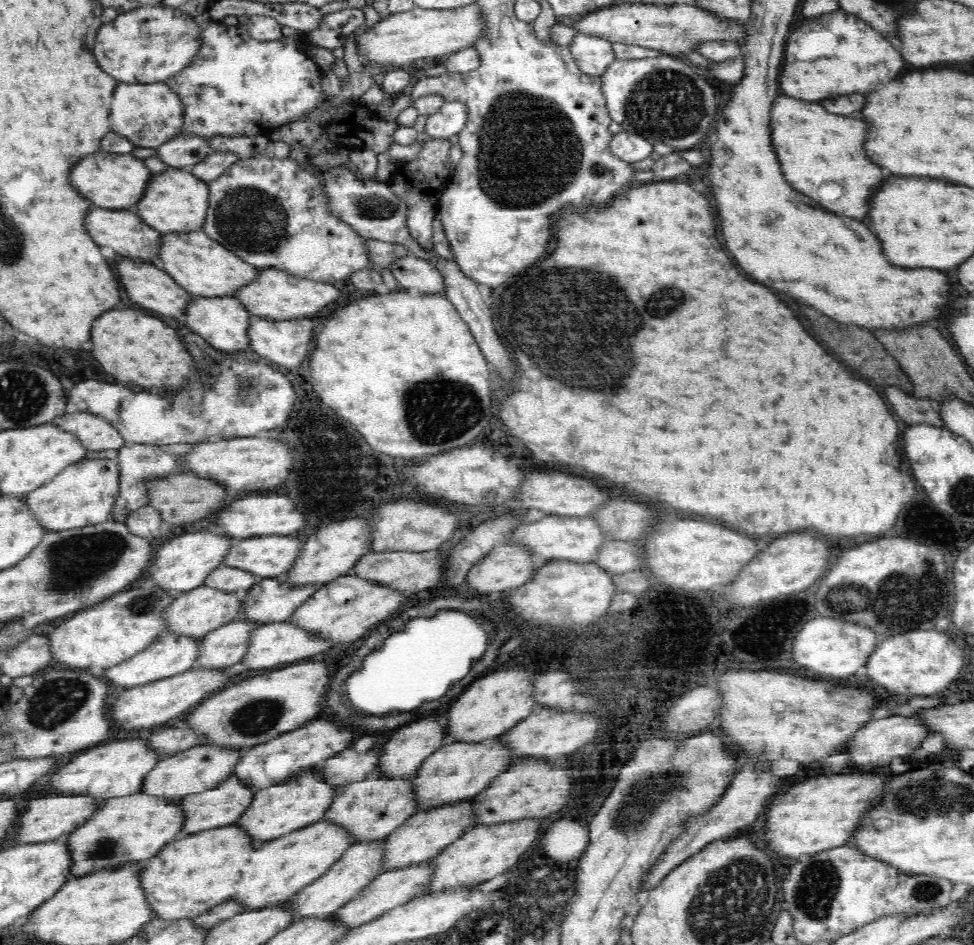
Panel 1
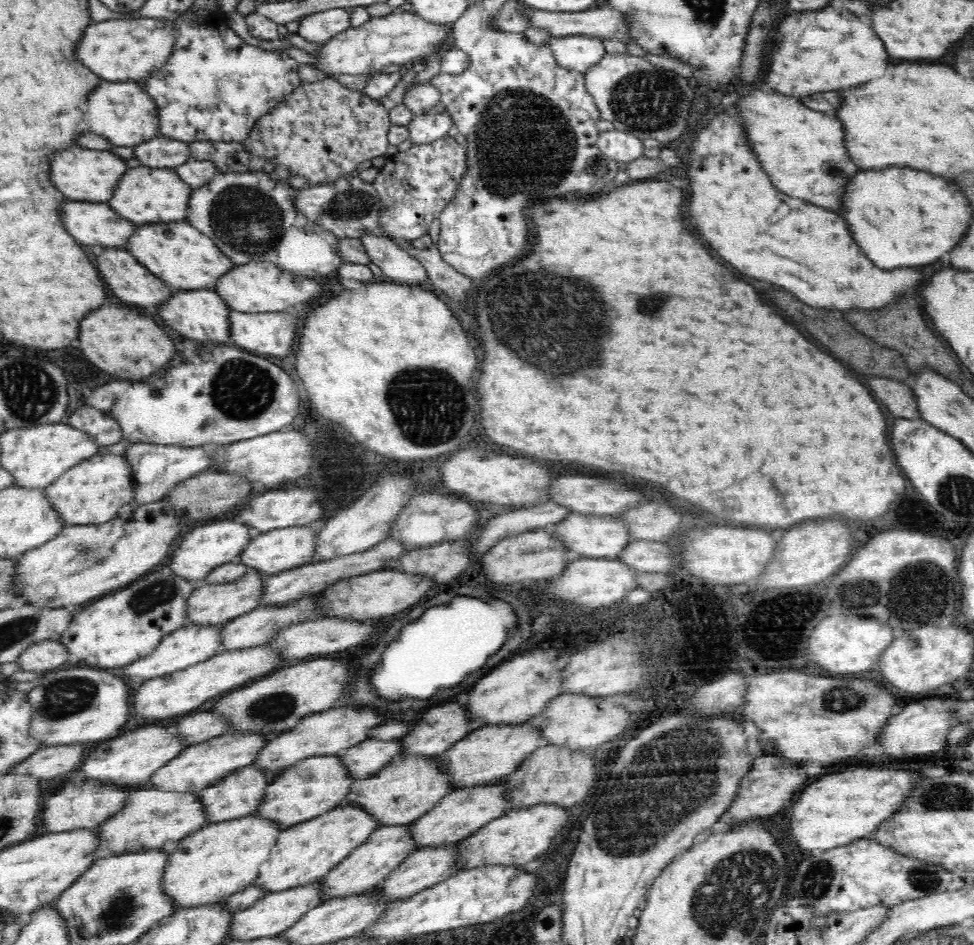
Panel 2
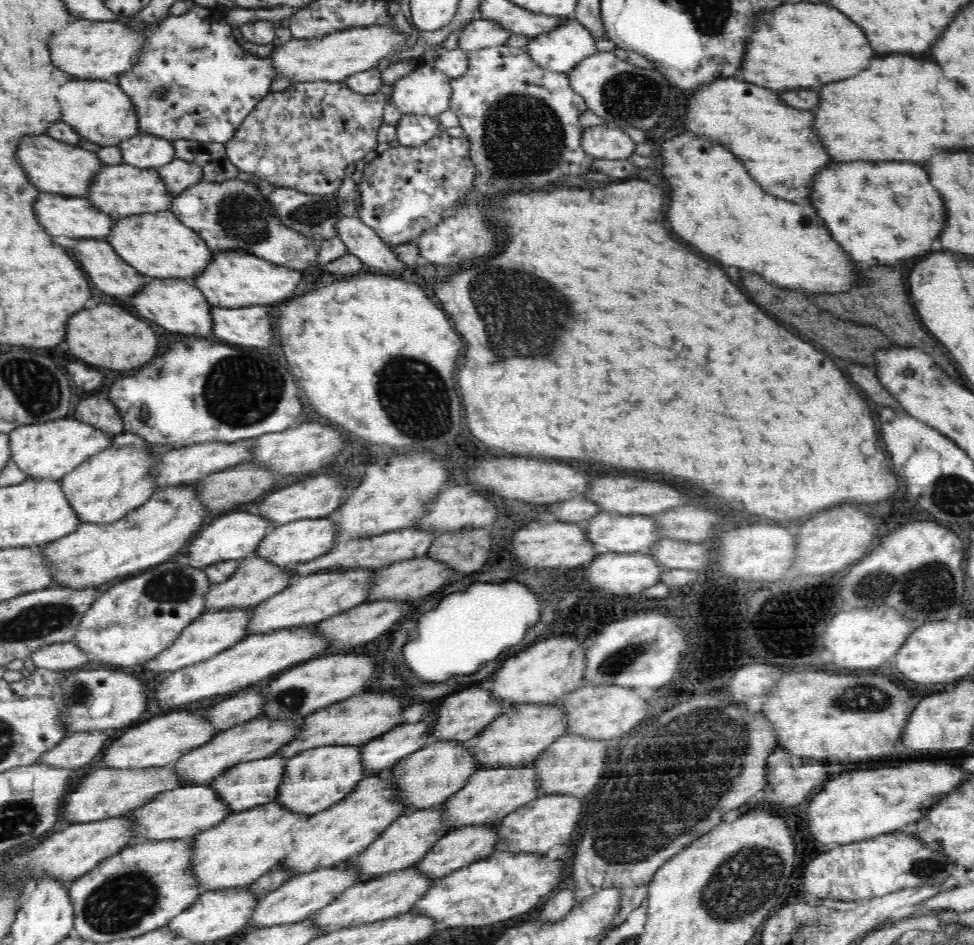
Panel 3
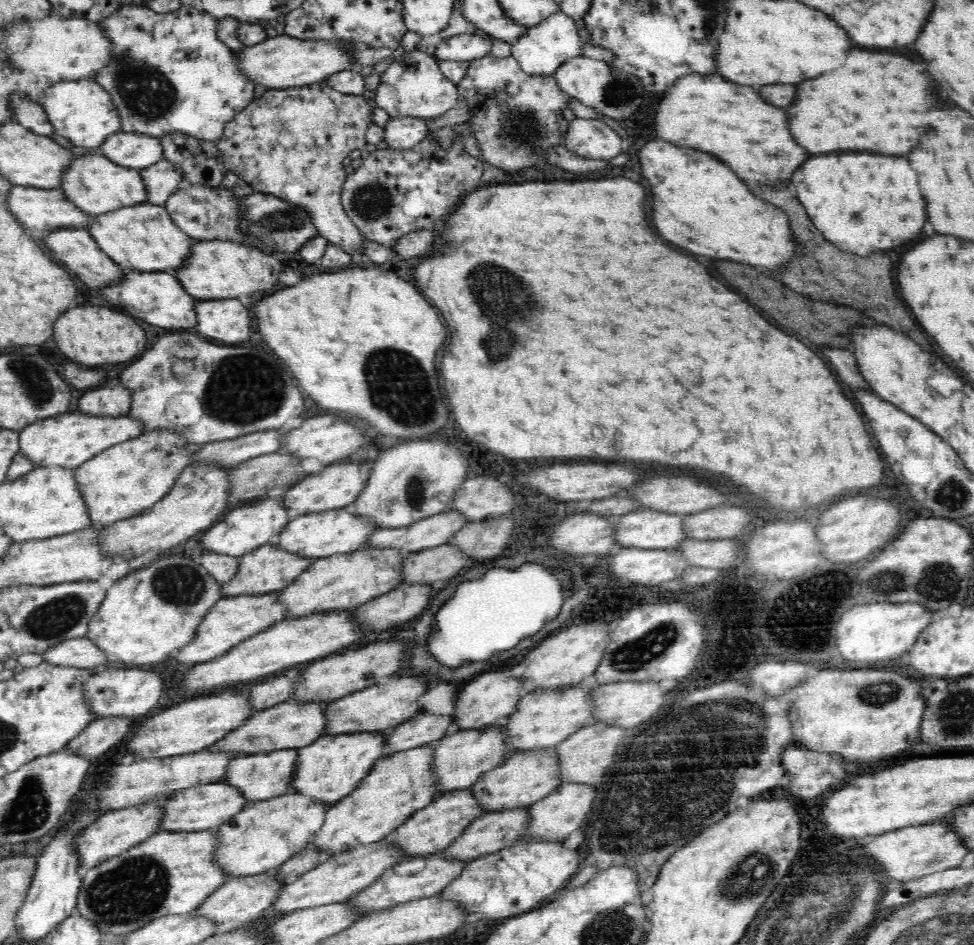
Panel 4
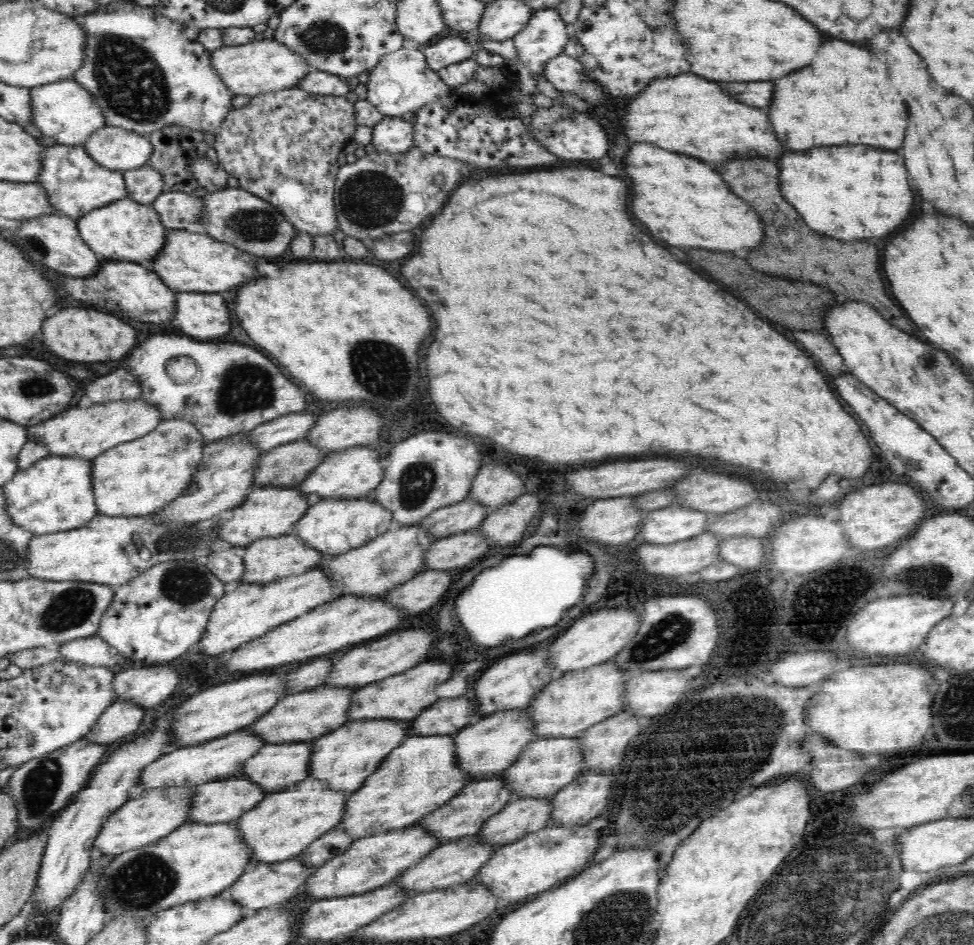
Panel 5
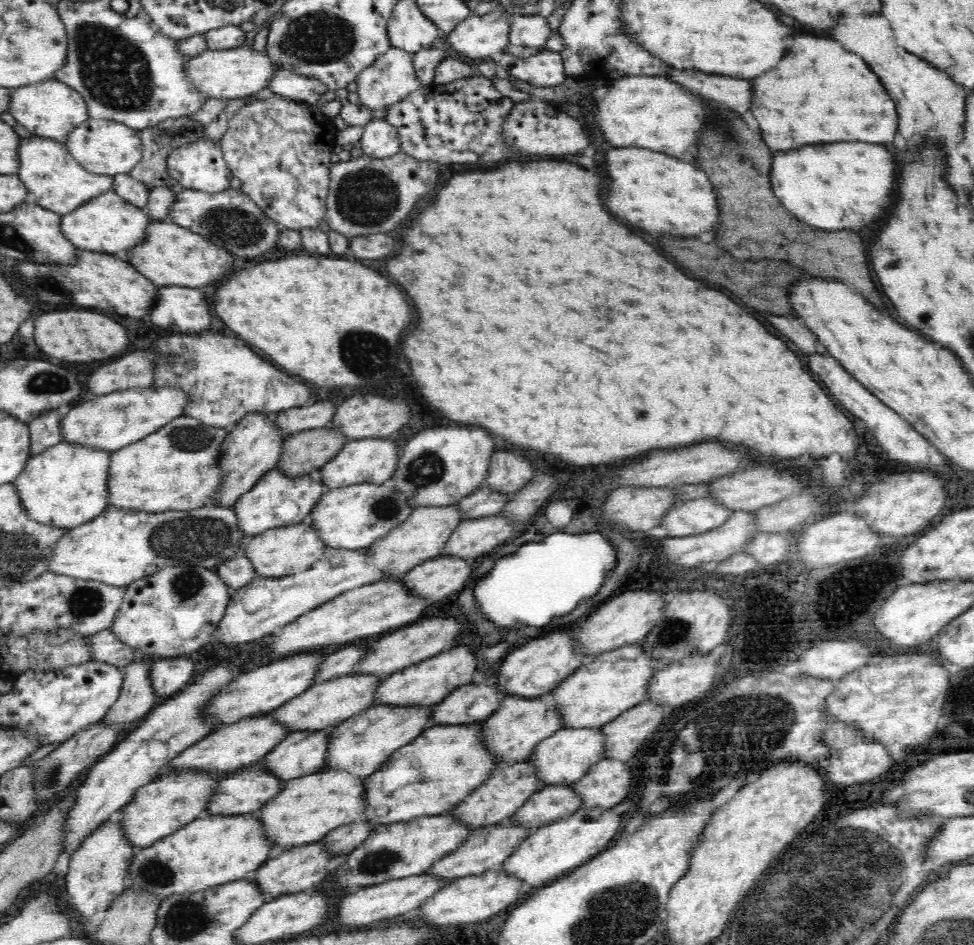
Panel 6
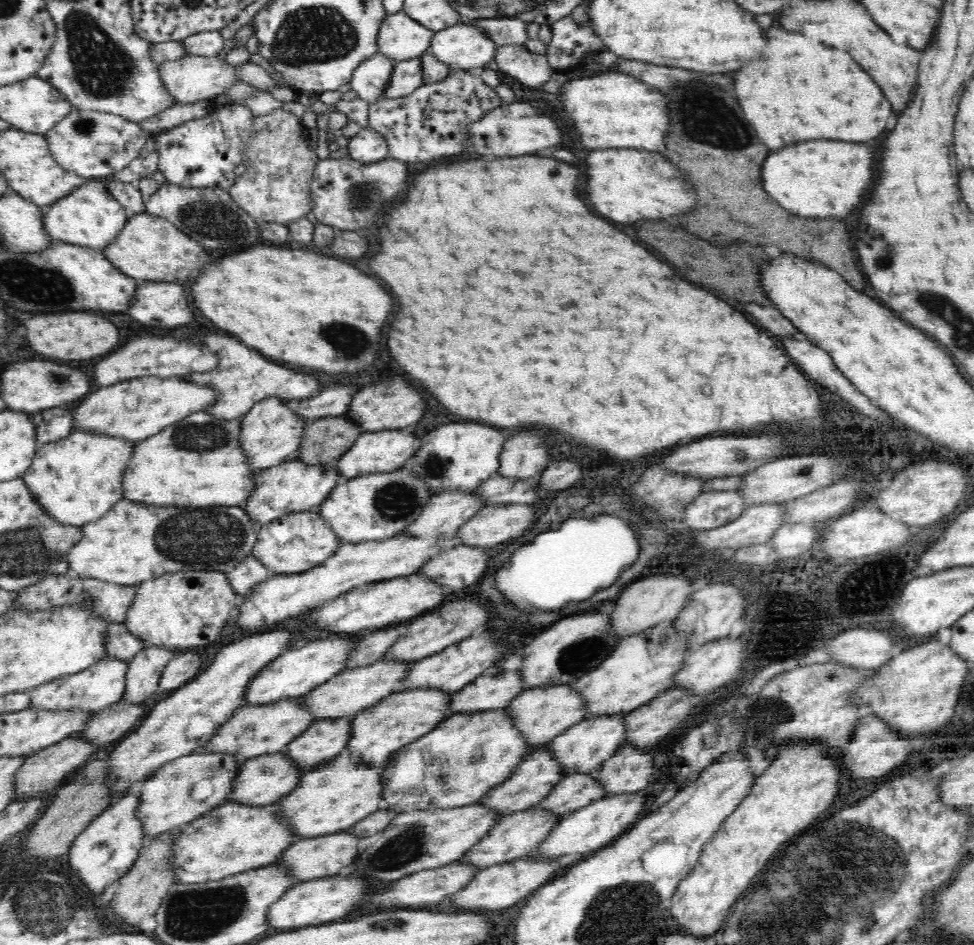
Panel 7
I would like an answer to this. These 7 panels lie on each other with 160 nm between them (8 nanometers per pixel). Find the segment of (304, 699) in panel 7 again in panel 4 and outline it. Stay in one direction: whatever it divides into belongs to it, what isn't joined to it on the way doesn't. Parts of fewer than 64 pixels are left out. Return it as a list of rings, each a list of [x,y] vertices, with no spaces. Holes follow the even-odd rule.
[[[278,704],[270,710],[256,712],[254,716],[244,721],[238,728],[228,732],[222,740],[212,744],[206,750],[211,756],[229,756],[231,759],[243,756],[252,756],[258,752],[272,752],[272,750],[296,750],[312,744],[322,732],[324,717],[322,716],[324,704]]]

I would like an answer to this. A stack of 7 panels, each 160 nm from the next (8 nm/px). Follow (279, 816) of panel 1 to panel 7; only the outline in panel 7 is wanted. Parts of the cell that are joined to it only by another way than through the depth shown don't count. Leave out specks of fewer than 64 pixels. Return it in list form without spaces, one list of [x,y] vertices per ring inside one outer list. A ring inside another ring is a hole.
[[[436,691],[395,692],[384,698],[375,706],[359,713],[350,721],[344,752],[356,754],[356,762],[364,762],[370,768],[384,768],[390,754],[402,749],[402,746],[418,740],[431,729],[436,728],[442,720],[448,718],[448,695]]]

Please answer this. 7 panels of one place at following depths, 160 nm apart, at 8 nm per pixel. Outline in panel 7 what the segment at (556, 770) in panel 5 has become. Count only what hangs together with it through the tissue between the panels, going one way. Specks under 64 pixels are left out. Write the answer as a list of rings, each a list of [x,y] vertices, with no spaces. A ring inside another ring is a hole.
[[[622,715],[584,718],[555,736],[546,748],[550,759],[554,759],[554,763],[558,765],[559,774],[564,777],[596,774],[602,762],[614,756],[624,744],[622,720]]]

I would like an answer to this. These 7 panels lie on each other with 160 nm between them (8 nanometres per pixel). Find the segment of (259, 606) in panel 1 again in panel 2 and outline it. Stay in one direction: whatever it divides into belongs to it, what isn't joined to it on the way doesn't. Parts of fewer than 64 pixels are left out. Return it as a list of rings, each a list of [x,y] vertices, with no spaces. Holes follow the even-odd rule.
[[[379,542],[373,549],[363,552],[360,555],[345,556],[345,558],[334,559],[328,563],[314,563],[303,565],[289,571],[282,571],[275,575],[270,575],[263,580],[262,590],[260,590],[260,605],[264,607],[289,607],[302,599],[311,599],[320,595],[322,590],[326,590],[328,586],[356,575],[366,575],[374,571],[384,564],[384,558],[396,558],[400,556],[404,550],[398,546],[398,543]]]

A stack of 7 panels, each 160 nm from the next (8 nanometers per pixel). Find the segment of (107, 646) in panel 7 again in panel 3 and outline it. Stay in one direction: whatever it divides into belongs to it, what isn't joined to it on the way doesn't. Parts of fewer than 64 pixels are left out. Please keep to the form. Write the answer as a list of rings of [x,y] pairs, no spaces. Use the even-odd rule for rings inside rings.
[[[72,640],[36,648],[29,659],[36,669],[65,673],[82,668],[82,664],[87,662],[86,656]]]

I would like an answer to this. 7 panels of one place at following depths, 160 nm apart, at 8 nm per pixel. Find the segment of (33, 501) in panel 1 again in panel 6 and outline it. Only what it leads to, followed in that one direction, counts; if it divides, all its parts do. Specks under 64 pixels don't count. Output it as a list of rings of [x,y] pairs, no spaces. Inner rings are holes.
[[[180,416],[156,432],[109,454],[106,468],[108,507],[128,512],[166,512],[194,510],[219,484],[214,462],[218,446],[230,429],[204,427],[192,417]],[[186,424],[192,428],[186,428]]]

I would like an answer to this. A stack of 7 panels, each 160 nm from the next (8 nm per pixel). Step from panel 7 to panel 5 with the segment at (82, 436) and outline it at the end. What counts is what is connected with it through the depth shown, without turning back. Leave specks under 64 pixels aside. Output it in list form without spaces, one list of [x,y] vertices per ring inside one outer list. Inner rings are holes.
[[[47,455],[28,470],[17,471],[10,482],[3,484],[2,493],[3,510],[10,522],[33,537],[82,528],[97,515],[89,460]]]

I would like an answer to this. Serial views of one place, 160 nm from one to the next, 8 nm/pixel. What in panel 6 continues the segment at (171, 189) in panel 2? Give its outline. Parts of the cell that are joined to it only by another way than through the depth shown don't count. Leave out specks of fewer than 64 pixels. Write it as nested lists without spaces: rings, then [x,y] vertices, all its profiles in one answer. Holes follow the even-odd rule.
[[[32,136],[21,140],[21,172],[20,178],[26,183],[33,200],[43,208],[67,215],[78,212],[98,197],[102,197],[114,188],[114,177],[98,172],[90,172],[73,152],[69,151],[67,143],[52,139]]]

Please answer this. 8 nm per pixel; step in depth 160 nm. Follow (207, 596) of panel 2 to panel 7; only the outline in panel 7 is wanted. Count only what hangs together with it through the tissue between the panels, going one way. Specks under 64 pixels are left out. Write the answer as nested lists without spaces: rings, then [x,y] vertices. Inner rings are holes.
[[[315,510],[287,514],[266,527],[257,528],[252,557],[274,575],[293,575],[320,565],[338,543],[334,533]]]

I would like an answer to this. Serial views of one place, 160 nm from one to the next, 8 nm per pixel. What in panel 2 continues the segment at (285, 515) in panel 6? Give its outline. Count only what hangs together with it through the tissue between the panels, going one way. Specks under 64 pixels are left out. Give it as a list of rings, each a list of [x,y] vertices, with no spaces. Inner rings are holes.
[[[228,518],[228,520],[216,520],[216,522],[210,522],[210,524],[204,524],[202,528],[194,528],[192,532],[187,532],[182,536],[182,540],[178,542],[178,548],[170,551],[170,562],[164,562],[168,565],[168,571],[170,574],[178,576],[180,579],[186,580],[192,586],[202,584],[205,578],[217,567],[226,563],[235,562],[238,554],[242,552],[242,548],[246,546],[248,540],[253,537],[254,533],[248,527],[238,524],[234,520]]]

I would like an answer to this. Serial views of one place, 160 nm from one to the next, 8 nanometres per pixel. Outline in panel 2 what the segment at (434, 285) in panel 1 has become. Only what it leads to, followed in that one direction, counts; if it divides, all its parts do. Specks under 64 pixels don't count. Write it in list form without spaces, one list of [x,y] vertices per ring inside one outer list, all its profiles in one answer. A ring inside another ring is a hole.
[[[364,235],[362,242],[366,245],[372,261],[383,273],[399,285],[418,287],[429,281],[426,267],[404,252],[392,239]]]

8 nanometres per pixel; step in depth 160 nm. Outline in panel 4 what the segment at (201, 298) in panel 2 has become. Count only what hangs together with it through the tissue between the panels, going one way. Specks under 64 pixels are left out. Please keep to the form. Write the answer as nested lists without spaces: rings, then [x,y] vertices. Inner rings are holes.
[[[128,270],[130,276],[126,276],[126,284],[106,288],[102,294],[112,306],[120,306],[120,312],[128,312],[136,318],[146,320],[152,326],[160,328],[172,328],[172,330],[188,330],[198,326],[198,314],[196,314],[196,298],[186,292],[186,288],[178,280],[178,277],[170,272],[140,272]]]

